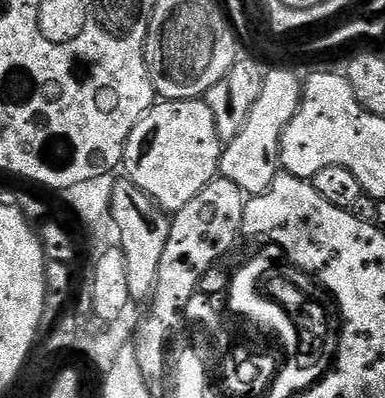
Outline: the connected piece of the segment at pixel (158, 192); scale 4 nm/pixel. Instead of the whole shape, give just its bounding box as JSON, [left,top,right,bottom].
[121,98,221,212]

